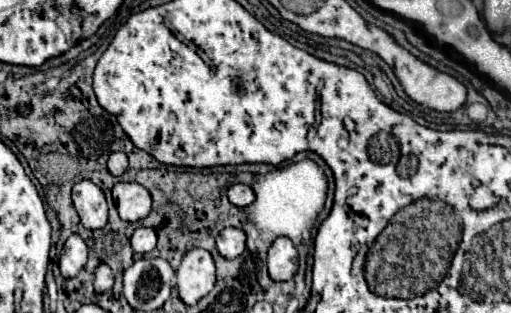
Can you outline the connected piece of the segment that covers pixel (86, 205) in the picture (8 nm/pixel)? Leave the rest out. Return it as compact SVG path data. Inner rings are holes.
M88 180L76 182L72 188L72 202L74 208L88 230L104 228L108 222L108 206L102 190Z

